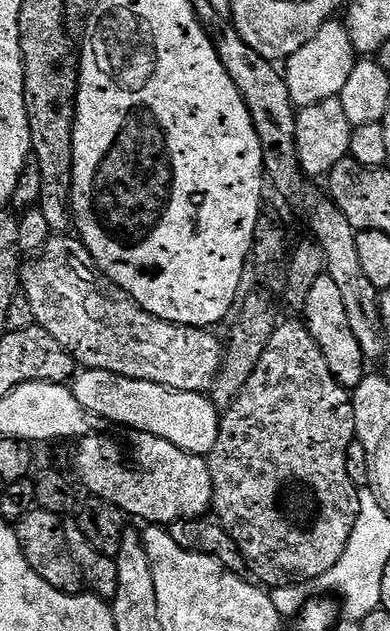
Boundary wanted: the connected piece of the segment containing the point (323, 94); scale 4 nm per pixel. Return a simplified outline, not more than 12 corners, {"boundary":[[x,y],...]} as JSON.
{"boundary":[[331,20],[283,67],[297,108],[339,98],[358,61]]}

